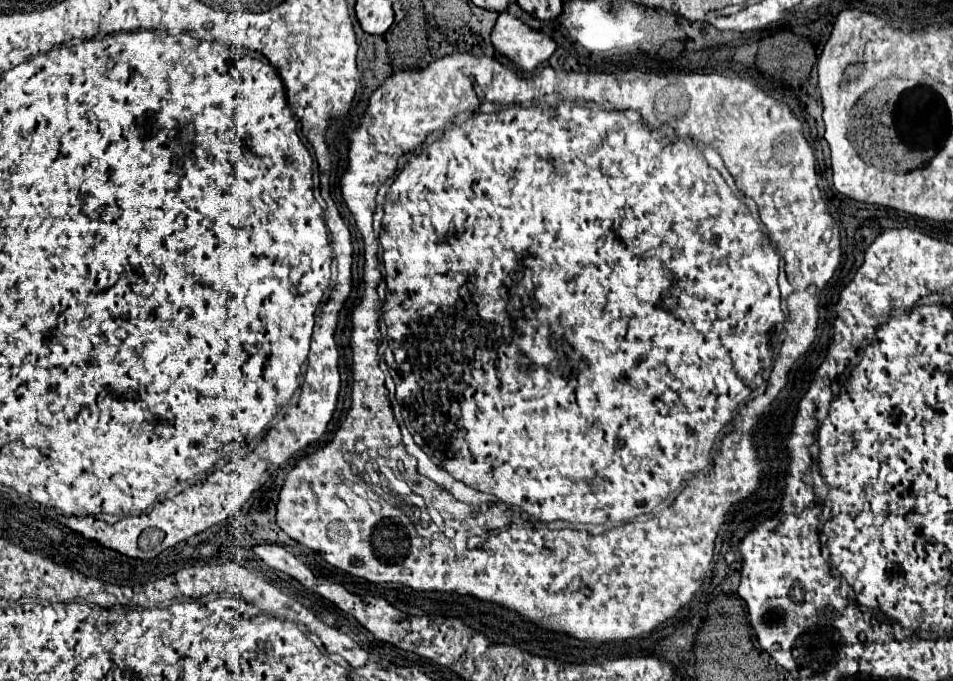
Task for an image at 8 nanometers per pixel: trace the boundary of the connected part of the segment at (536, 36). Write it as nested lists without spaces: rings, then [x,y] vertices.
[[[500,13],[496,21],[492,29],[492,45],[524,73],[534,71],[556,51],[556,43],[548,35],[532,31],[508,13]]]

